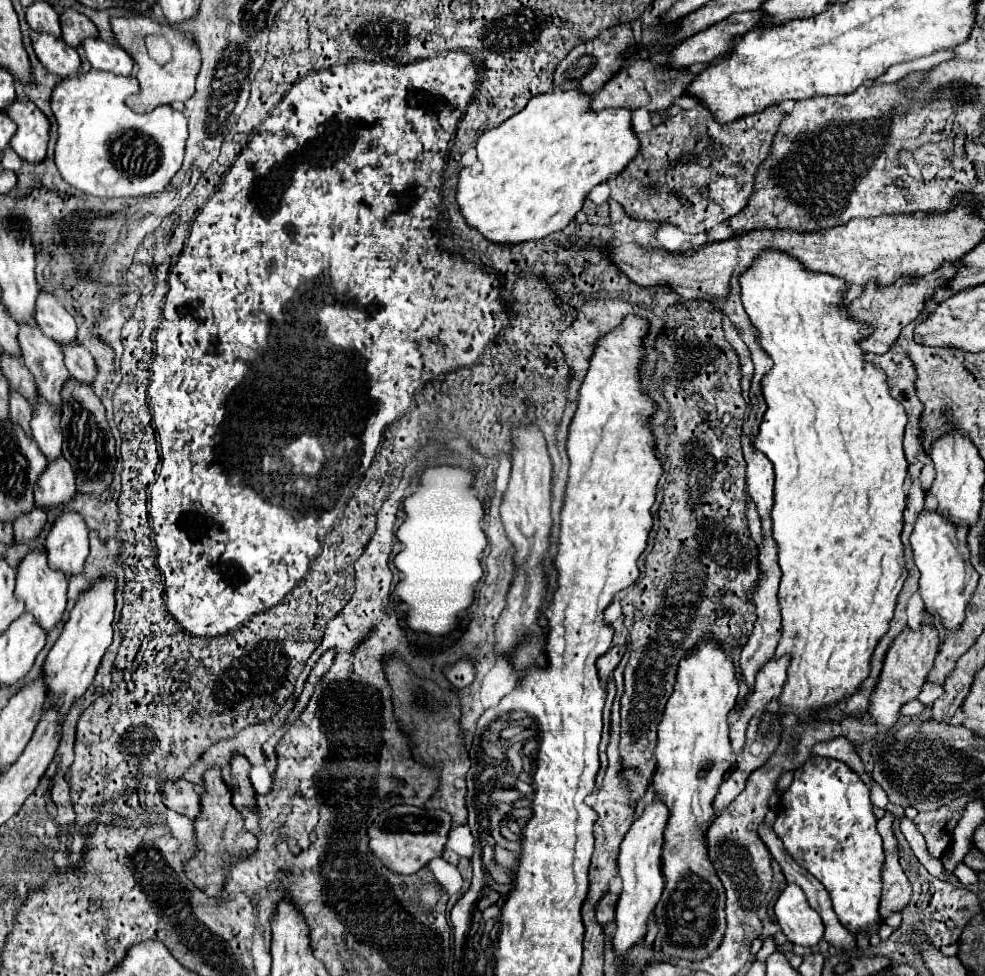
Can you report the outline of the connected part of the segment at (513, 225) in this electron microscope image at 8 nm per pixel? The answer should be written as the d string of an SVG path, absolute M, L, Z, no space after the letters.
M554 90L554 92L548 92L548 94L538 94L538 96L534 96L534 98L528 102L528 106L526 106L522 112L514 114L512 118L508 118L508 120L502 122L500 126L486 130L486 132L478 138L478 142L476 142L478 158L476 158L476 162L474 162L472 166L464 166L464 168L460 170L458 188L456 188L456 202L458 202L460 214L462 214L464 222L466 222L470 228L478 230L486 240L490 240L490 242L494 242L494 244L498 244L498 246L514 246L514 244L522 244L522 242L528 242L528 240L538 240L538 238L550 236L550 234L554 234L554 232L566 228L566 226L574 220L576 212L582 208L582 204L584 204L588 192L590 192L594 186L598 186L598 184L602 184L602 182L608 182L612 176L620 174L620 172L626 168L626 164L628 164L628 162L636 156L636 152L638 152L638 138L636 138L636 134L634 134L634 130L632 130L632 124L630 124L630 110L622 110L622 108L620 108L620 110L614 110L614 108L610 108L610 110L594 112L594 110L590 110L590 100L592 100L592 96L588 96L588 94L580 92L580 90L568 90L568 92Z

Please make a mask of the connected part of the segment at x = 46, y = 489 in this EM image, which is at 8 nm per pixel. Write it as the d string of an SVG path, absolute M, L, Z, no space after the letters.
M66 458L48 462L38 484L34 486L34 500L38 506L60 506L66 504L76 492L74 470Z

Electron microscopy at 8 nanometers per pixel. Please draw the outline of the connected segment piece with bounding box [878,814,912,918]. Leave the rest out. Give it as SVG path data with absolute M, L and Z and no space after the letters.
M886 814L882 820L878 820L878 834L884 840L884 852L886 852L886 862L882 868L882 878L884 878L884 886L882 886L882 914L884 918L888 918L894 912L902 912L904 906L910 900L910 882L906 880L906 874L902 872L902 866L898 862L898 850L896 850L896 838L892 834L892 814Z

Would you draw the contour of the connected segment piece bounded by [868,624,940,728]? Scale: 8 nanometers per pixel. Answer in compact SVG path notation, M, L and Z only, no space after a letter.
M922 624L920 632L912 632L910 628L906 628L902 634L898 634L898 638L894 638L892 646L884 656L884 666L878 684L874 686L874 692L870 696L872 706L868 708L868 714L874 718L876 724L884 724L886 728L892 728L896 724L896 720L900 718L900 706L914 700L922 690L926 676L934 664L938 646L940 646L938 632L930 624Z

